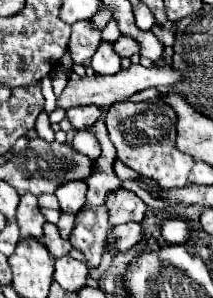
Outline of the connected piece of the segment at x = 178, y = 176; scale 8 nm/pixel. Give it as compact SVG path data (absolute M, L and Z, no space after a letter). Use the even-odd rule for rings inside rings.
M163 96L147 102L117 102L107 110L109 138L117 150L117 158L145 178L153 178L161 188L179 188L187 184L193 158L177 150L177 116Z

